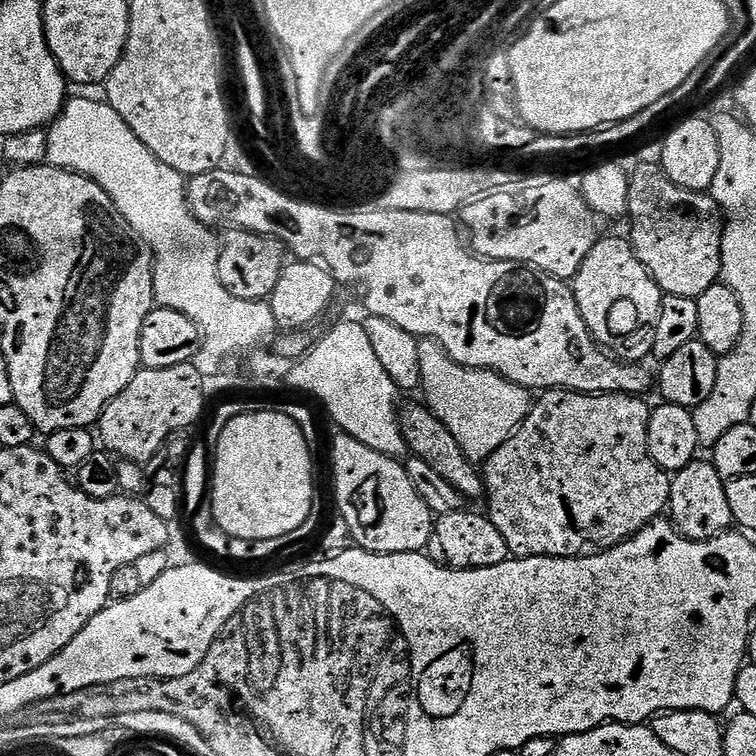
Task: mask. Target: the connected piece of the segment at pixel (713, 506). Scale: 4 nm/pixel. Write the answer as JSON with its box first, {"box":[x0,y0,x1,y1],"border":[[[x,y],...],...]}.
{"box":[667,458,734,540],"border":[[[697,458],[671,477],[667,515],[680,535],[691,540],[709,540],[729,531],[734,521],[730,514],[730,502],[726,502],[726,481],[720,477],[711,459]]]}

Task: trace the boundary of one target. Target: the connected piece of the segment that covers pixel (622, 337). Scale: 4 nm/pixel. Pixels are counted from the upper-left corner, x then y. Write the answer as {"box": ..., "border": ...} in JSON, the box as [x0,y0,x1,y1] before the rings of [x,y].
{"box":[570,235,665,362],"border":[[[608,235],[601,238],[594,250],[586,254],[570,287],[576,293],[578,310],[582,310],[582,318],[597,344],[613,353],[623,354],[632,362],[652,356],[654,330],[658,326],[658,314],[662,314],[665,295],[646,266],[638,262],[631,239]]]}

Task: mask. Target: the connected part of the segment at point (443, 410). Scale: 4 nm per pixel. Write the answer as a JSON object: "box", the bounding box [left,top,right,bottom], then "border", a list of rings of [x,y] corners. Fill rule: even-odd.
{"box":[420,340,534,466],"border":[[[420,340],[420,388],[422,393],[424,392],[423,399],[427,407],[431,408],[432,413],[448,427],[450,434],[454,434],[454,442],[462,446],[462,454],[466,454],[466,458],[470,458],[477,466],[483,465],[484,461],[490,458],[490,454],[498,450],[498,446],[502,446],[516,433],[516,429],[528,417],[528,411],[534,403],[529,389],[502,378],[496,372],[467,368],[454,362],[444,353],[444,347],[435,340]]]}

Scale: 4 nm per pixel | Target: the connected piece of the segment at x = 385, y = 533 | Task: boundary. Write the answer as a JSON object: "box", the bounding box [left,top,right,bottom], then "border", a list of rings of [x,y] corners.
{"box":[330,434,434,554],"border":[[[336,434],[330,440],[332,472],[336,475],[338,514],[346,520],[357,548],[382,554],[424,552],[430,542],[434,513],[414,490],[408,469],[399,459],[378,454],[352,436]]]}

